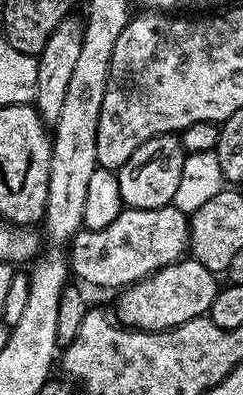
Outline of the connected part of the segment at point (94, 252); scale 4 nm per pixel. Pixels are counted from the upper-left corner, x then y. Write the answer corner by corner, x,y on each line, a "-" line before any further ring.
174,205
139,210
123,208
108,228
79,230
68,247
68,261
73,277
79,278
79,283
87,282
90,286
103,286
106,290
118,292
179,261
187,253
189,245
188,215

